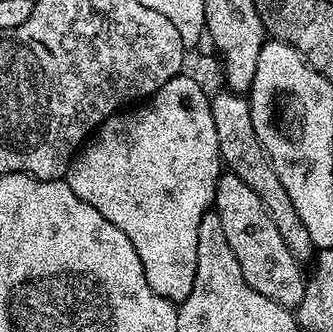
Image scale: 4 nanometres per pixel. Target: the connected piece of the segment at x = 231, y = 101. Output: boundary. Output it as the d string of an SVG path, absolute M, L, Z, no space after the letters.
M221 89L217 95L211 96L212 112L214 113L214 129L218 132L218 149L221 164L231 174L242 177L255 195L266 205L266 213L270 213L270 221L274 221L278 233L282 233L282 241L286 241L286 249L297 261L311 260L314 248L310 241L310 233L306 233L306 225L298 218L294 205L286 193L286 185L274 173L274 165L268 160L268 154L258 141L258 133L254 133L254 120L250 118L250 105L243 94L227 89Z

